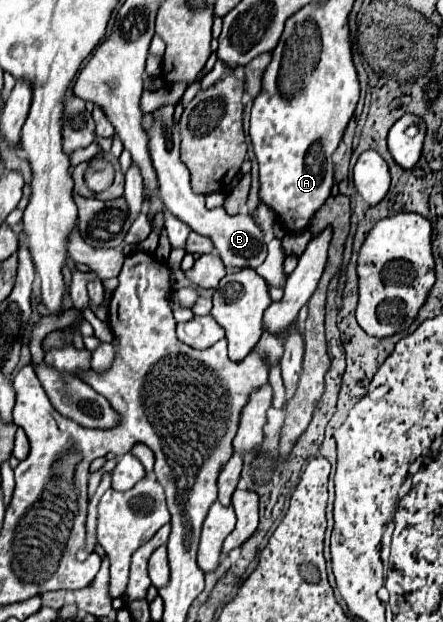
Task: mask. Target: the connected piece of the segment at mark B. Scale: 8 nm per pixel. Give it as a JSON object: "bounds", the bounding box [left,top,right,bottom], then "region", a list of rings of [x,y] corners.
{"bounds":[150,105,268,267],"region":[[[174,105],[156,109],[154,111],[156,123],[150,129],[150,157],[152,157],[154,169],[158,171],[160,197],[164,201],[166,209],[172,215],[176,215],[178,219],[182,219],[186,225],[190,225],[190,229],[194,229],[196,233],[208,235],[214,241],[214,247],[218,249],[224,265],[258,267],[268,255],[268,247],[266,247],[260,227],[246,213],[238,213],[232,217],[222,209],[206,209],[204,195],[198,195],[192,191],[190,171],[186,169],[186,165],[180,159],[180,131],[172,119],[172,113],[174,113]]]}

